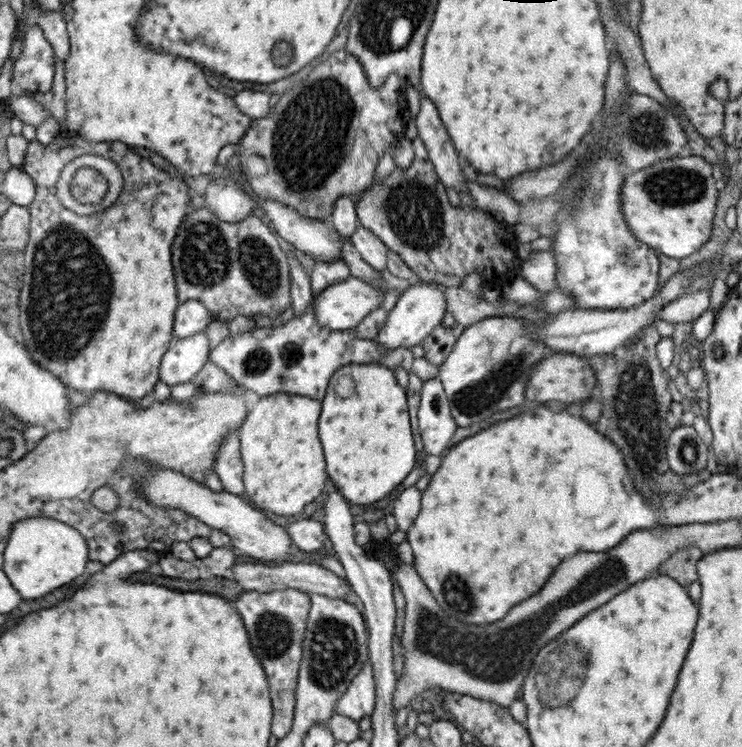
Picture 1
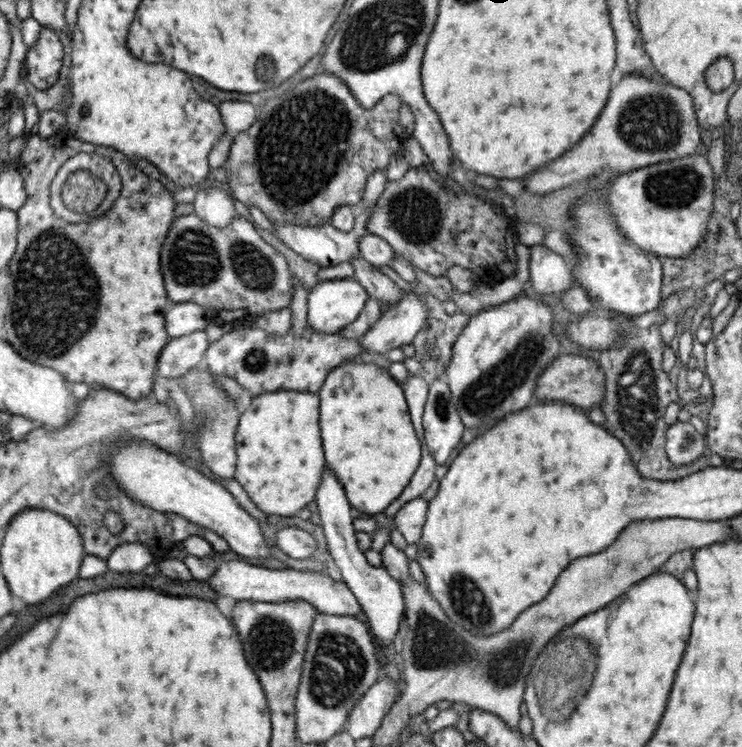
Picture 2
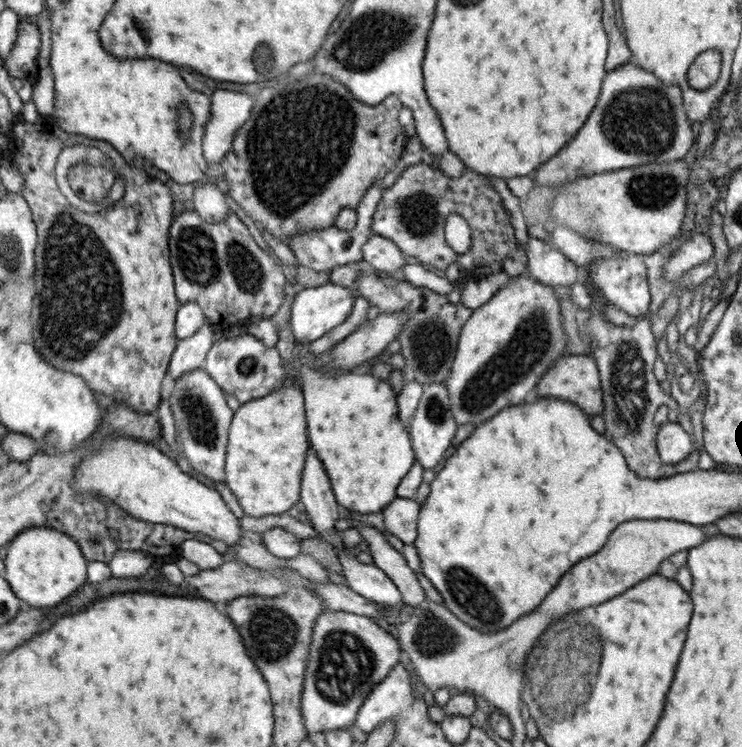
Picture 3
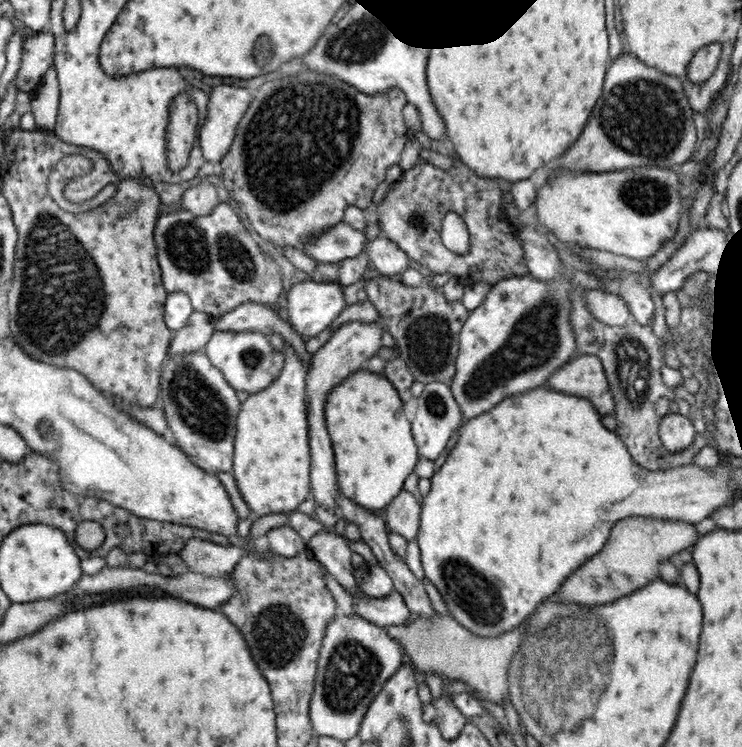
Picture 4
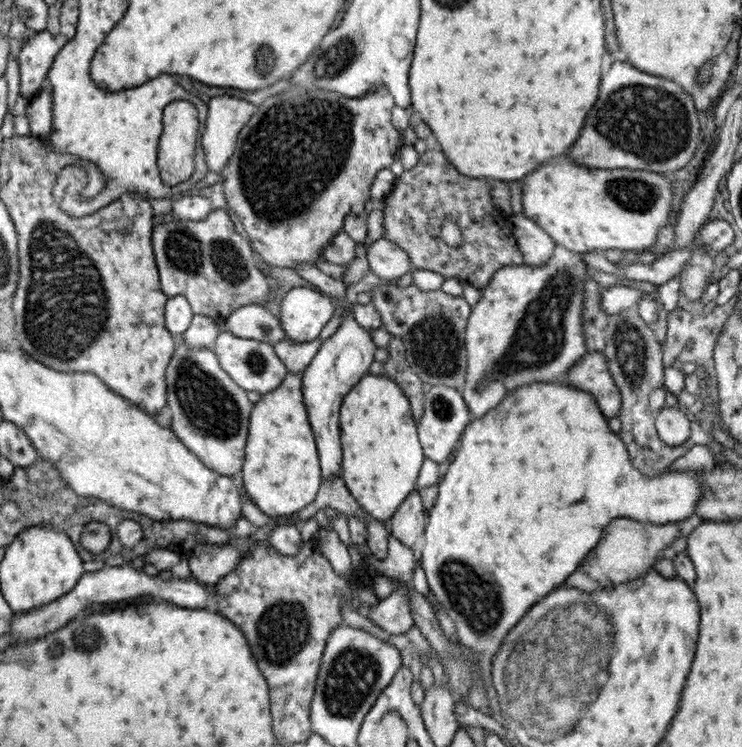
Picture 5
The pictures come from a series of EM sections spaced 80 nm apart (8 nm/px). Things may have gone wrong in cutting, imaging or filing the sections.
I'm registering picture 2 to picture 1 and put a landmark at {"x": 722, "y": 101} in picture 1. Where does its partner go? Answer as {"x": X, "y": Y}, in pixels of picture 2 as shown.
{"x": 726, "y": 92}

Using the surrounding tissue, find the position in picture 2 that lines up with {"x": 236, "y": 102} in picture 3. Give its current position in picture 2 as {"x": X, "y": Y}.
{"x": 238, "y": 111}

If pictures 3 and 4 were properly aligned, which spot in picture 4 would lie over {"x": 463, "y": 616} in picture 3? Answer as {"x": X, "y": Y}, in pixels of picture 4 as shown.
{"x": 459, "y": 614}

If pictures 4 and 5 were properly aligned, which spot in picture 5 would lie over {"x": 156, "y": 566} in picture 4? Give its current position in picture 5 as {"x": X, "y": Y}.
{"x": 162, "y": 566}

